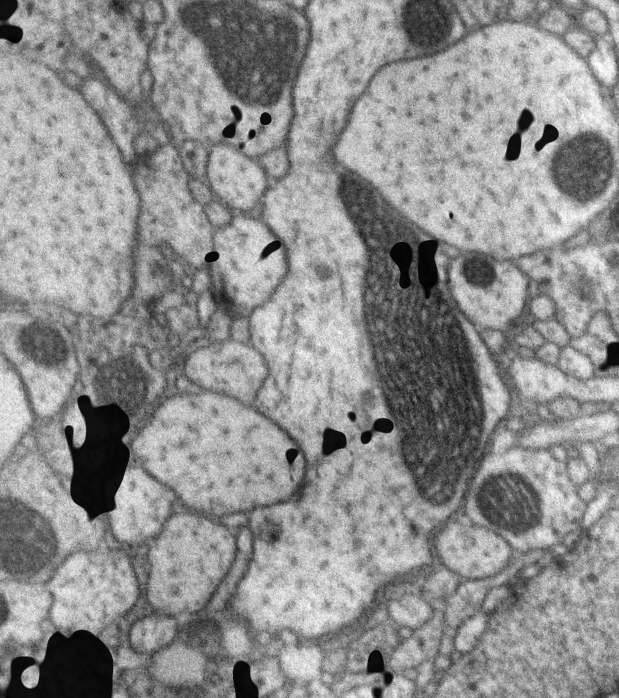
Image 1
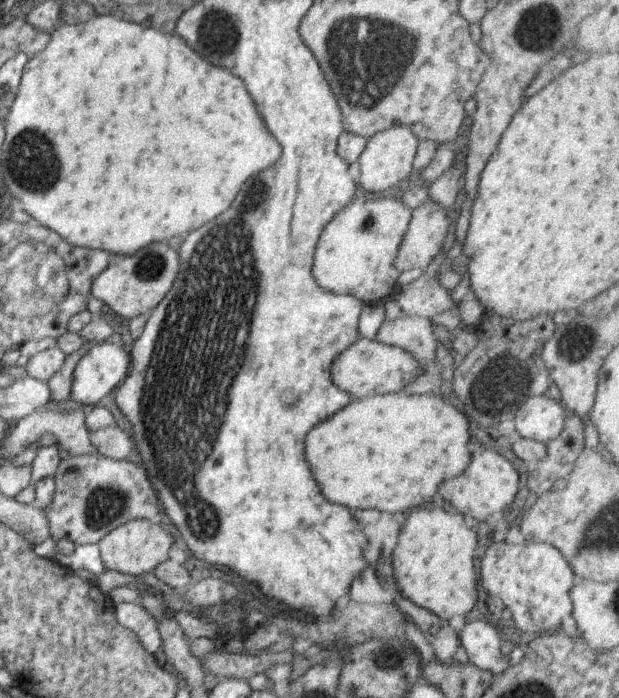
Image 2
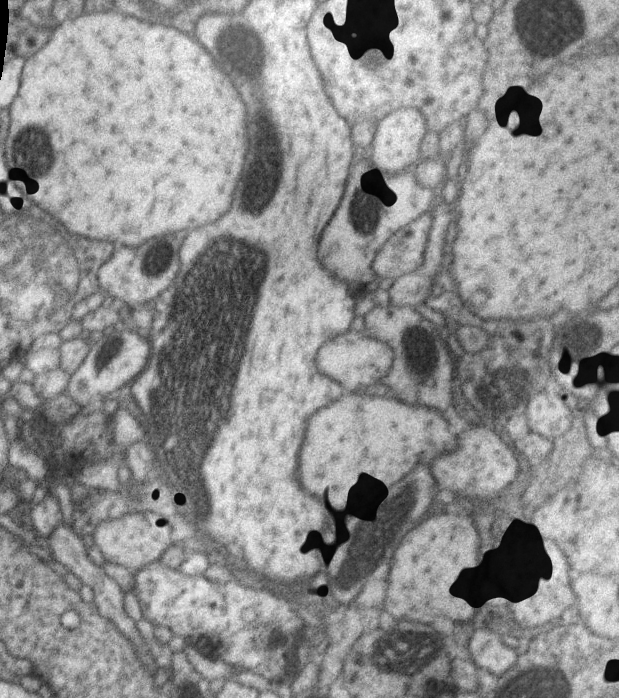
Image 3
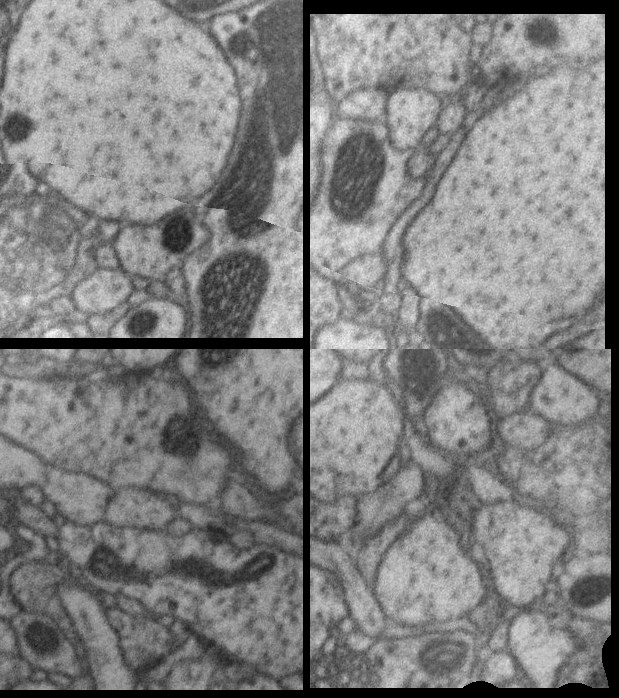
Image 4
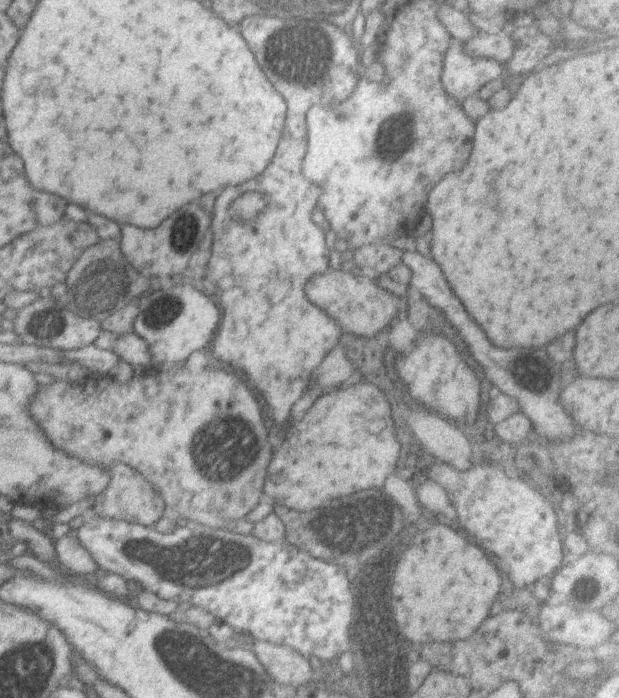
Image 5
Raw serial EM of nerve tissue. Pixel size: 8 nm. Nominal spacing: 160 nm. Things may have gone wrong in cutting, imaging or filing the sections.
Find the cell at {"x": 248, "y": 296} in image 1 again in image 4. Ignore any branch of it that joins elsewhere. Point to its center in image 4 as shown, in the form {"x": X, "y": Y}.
{"x": 365, "y": 185}

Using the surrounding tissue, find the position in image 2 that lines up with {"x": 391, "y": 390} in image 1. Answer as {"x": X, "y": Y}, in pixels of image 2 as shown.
{"x": 227, "y": 390}

